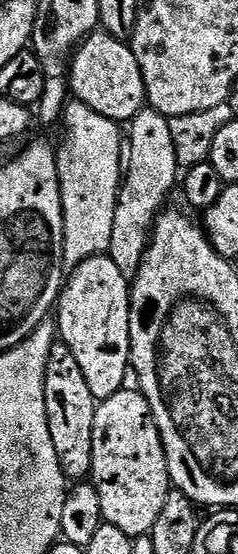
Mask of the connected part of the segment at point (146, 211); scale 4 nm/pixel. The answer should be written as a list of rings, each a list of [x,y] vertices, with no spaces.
[[[144,108],[130,121],[129,128],[127,142],[131,144],[131,156],[129,158],[128,155],[122,188],[118,193],[115,222],[109,233],[107,244],[110,246],[107,252],[124,276],[132,280],[137,276],[150,234],[175,184],[179,169],[172,123],[168,117]]]

